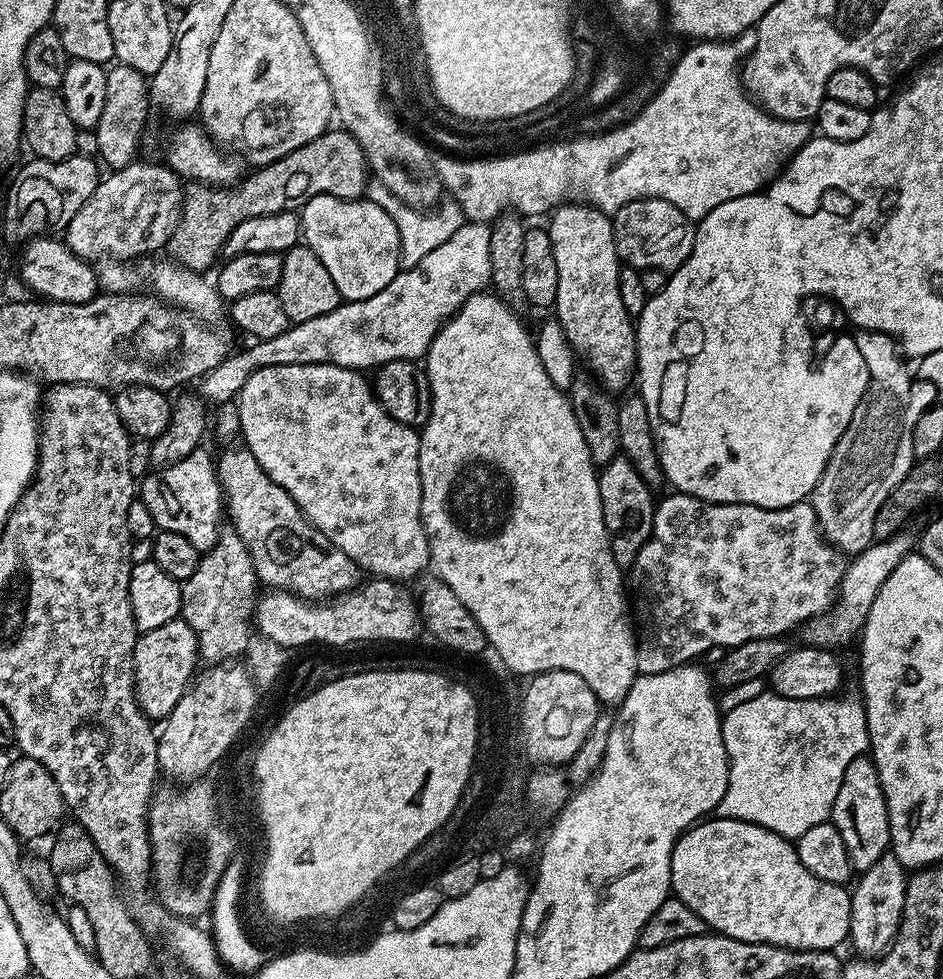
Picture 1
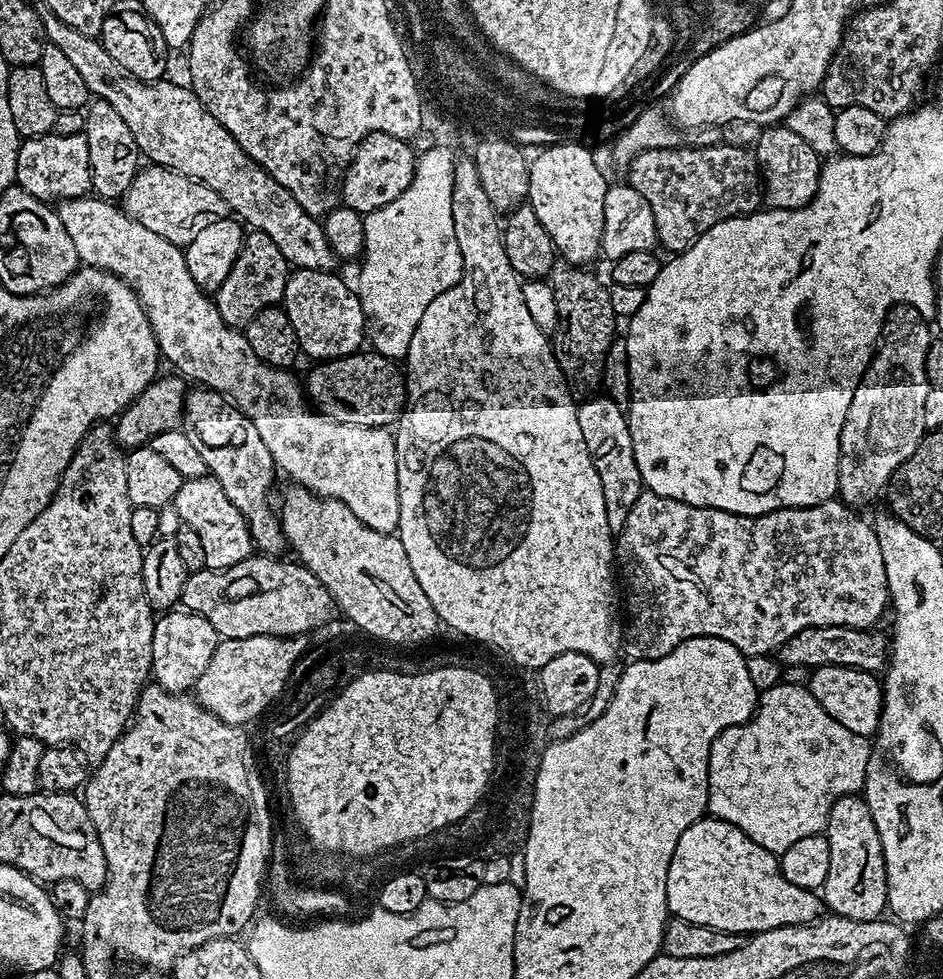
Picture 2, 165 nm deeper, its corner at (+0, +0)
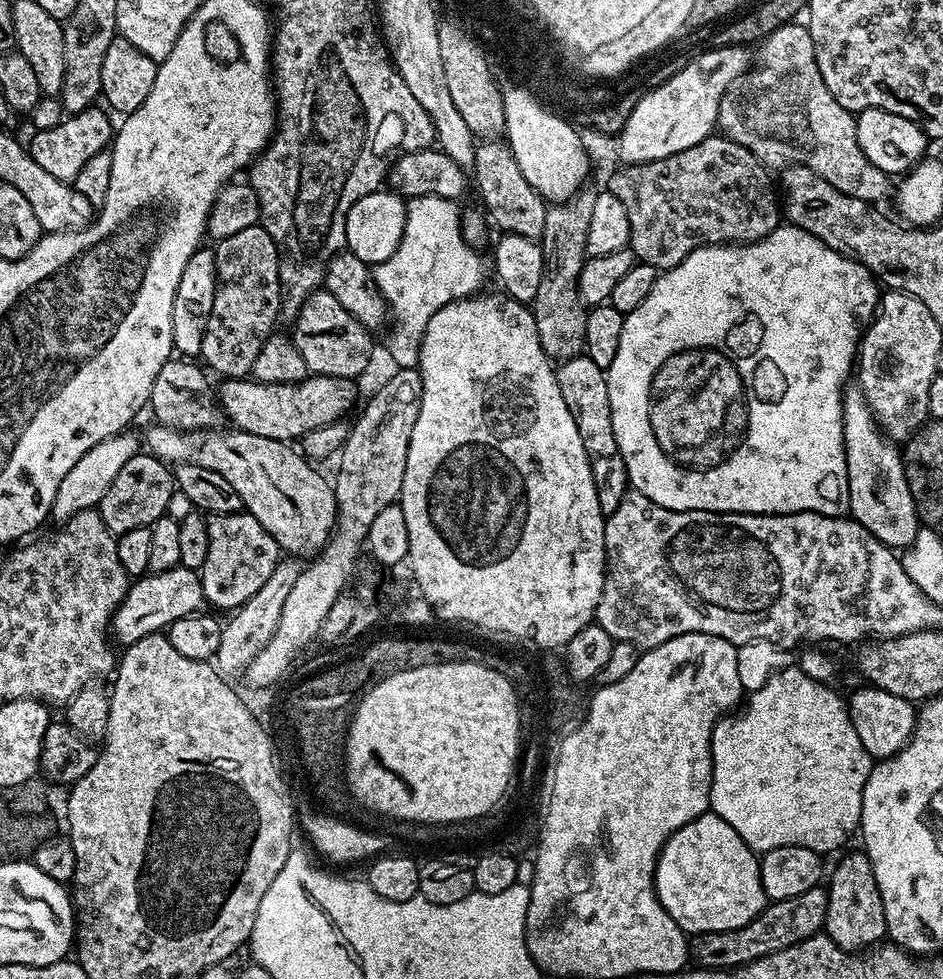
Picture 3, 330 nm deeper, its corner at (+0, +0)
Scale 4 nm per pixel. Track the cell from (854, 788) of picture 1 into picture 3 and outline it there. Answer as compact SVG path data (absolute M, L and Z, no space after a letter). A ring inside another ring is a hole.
M856 850L849 856L844 856L836 864L836 869L831 869L826 880L828 889L828 905L826 906L826 922L823 931L845 952L859 953L873 946L879 945L888 935L886 914L882 910L882 898L878 894L878 882L874 882L874 866L870 866L868 856L863 850Z

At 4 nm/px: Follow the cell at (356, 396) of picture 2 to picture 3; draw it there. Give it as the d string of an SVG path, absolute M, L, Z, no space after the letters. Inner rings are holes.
M310 374L297 384L264 384L251 378L224 378L219 383L216 399L233 429L285 442L299 441L322 426L343 421L356 404L355 379Z

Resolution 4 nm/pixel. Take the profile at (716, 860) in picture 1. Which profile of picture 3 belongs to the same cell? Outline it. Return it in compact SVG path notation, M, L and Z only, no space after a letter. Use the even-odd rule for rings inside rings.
M709 810L694 822L678 829L664 844L656 859L656 896L666 914L678 922L685 934L738 930L746 926L766 906L766 897L760 881L760 862L757 853L742 842L738 830L722 817Z

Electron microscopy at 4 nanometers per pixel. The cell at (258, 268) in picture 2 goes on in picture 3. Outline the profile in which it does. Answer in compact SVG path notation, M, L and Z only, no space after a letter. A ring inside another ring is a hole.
M260 223L230 234L214 248L216 254L216 293L208 325L202 338L200 356L220 378L244 378L262 350L262 342L273 335L272 328L280 316L280 275L278 250L274 238Z

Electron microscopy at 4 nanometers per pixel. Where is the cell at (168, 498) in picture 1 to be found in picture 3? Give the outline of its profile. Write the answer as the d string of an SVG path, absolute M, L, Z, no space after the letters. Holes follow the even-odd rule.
M243 510L221 516L209 515L207 521L210 550L206 553L206 562L198 570L205 601L216 608L237 610L270 578L282 559L282 549L260 525L258 518Z

